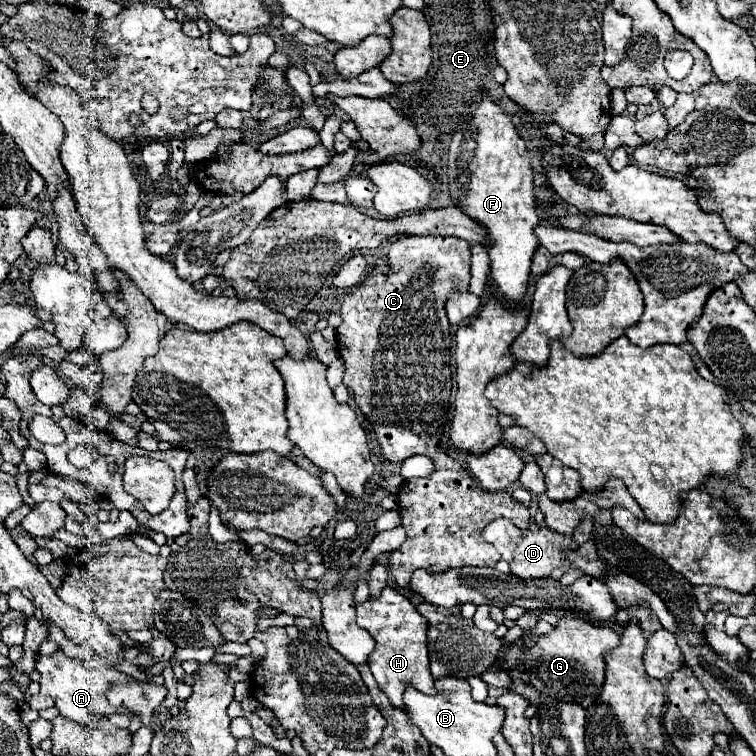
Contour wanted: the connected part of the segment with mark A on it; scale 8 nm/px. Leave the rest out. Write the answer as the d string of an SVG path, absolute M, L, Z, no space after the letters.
M57 651L53 657L41 657L41 661L37 661L35 667L41 673L41 679L39 679L41 693L53 697L55 707L63 717L69 717L81 725L93 727L93 725L99 725L103 717L109 717L115 713L131 715L127 709L113 709L107 703L105 691L109 689L109 683L101 681L101 673L109 673L109 669L91 669L85 663L77 663L77 659L67 657L63 651Z

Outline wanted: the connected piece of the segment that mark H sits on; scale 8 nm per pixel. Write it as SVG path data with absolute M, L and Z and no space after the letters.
M385 587L377 599L367 599L357 605L357 625L367 629L377 643L369 655L369 667L393 707L405 709L403 693L407 687L415 687L425 695L435 693L435 679L427 657L427 621L405 595L393 587Z

